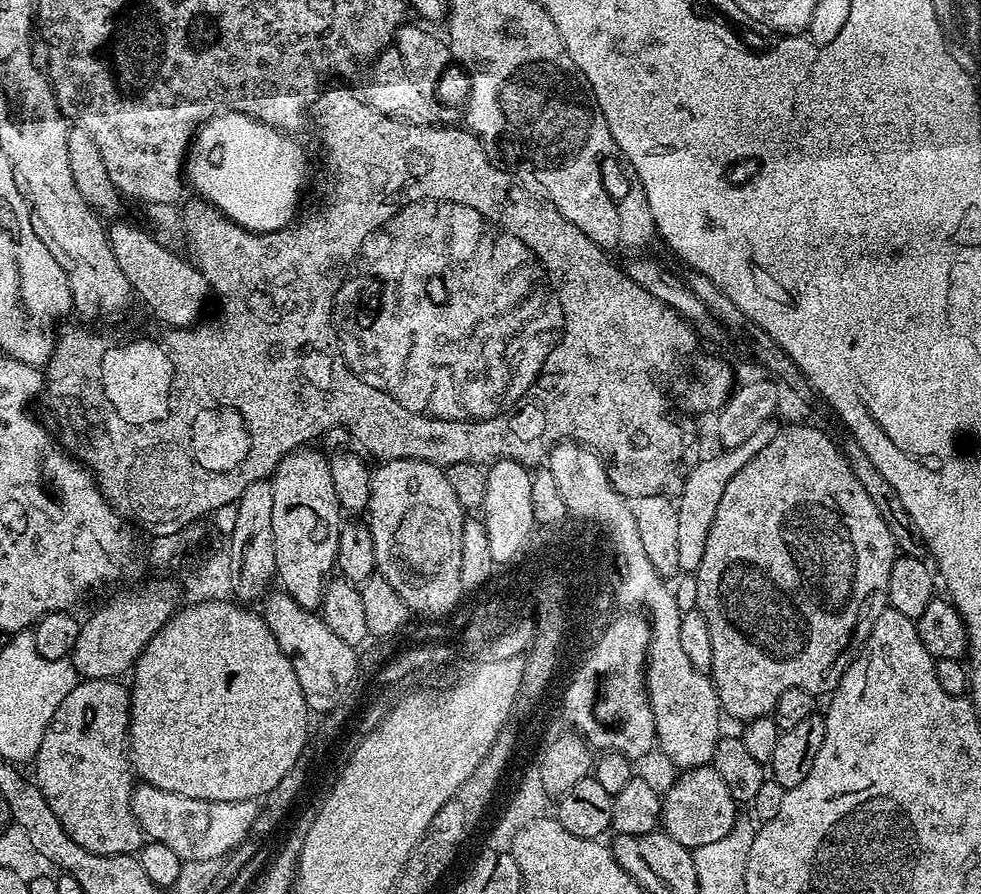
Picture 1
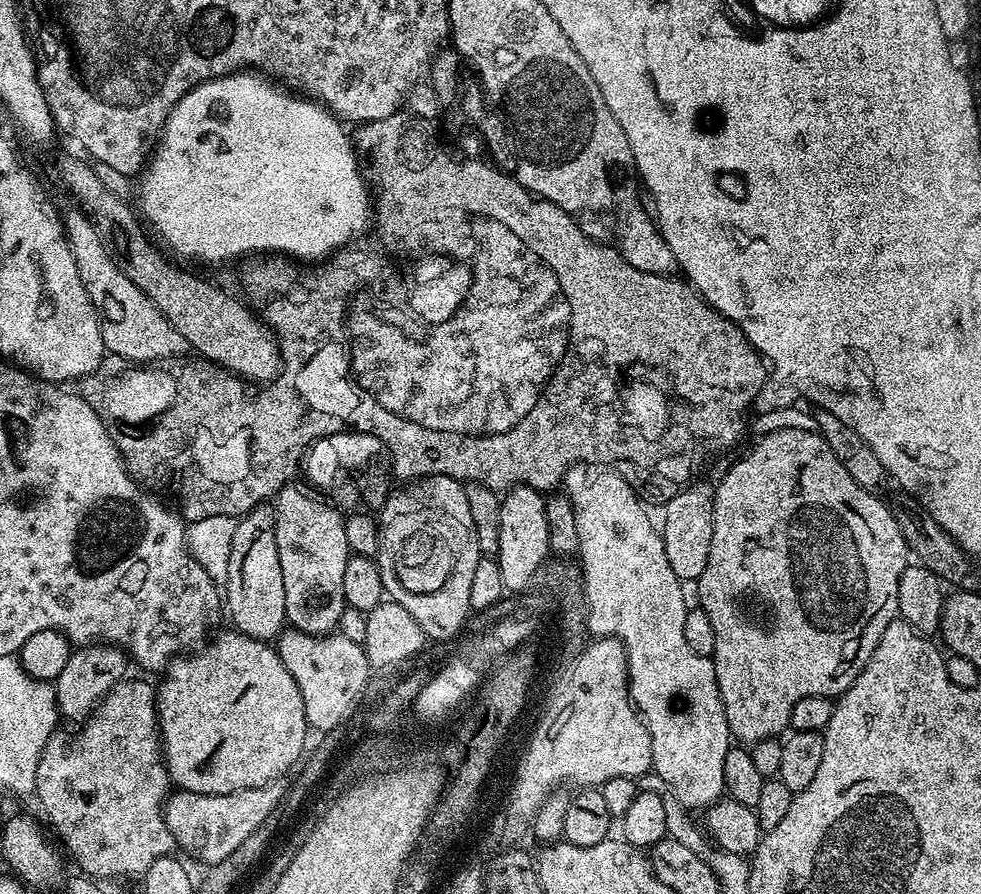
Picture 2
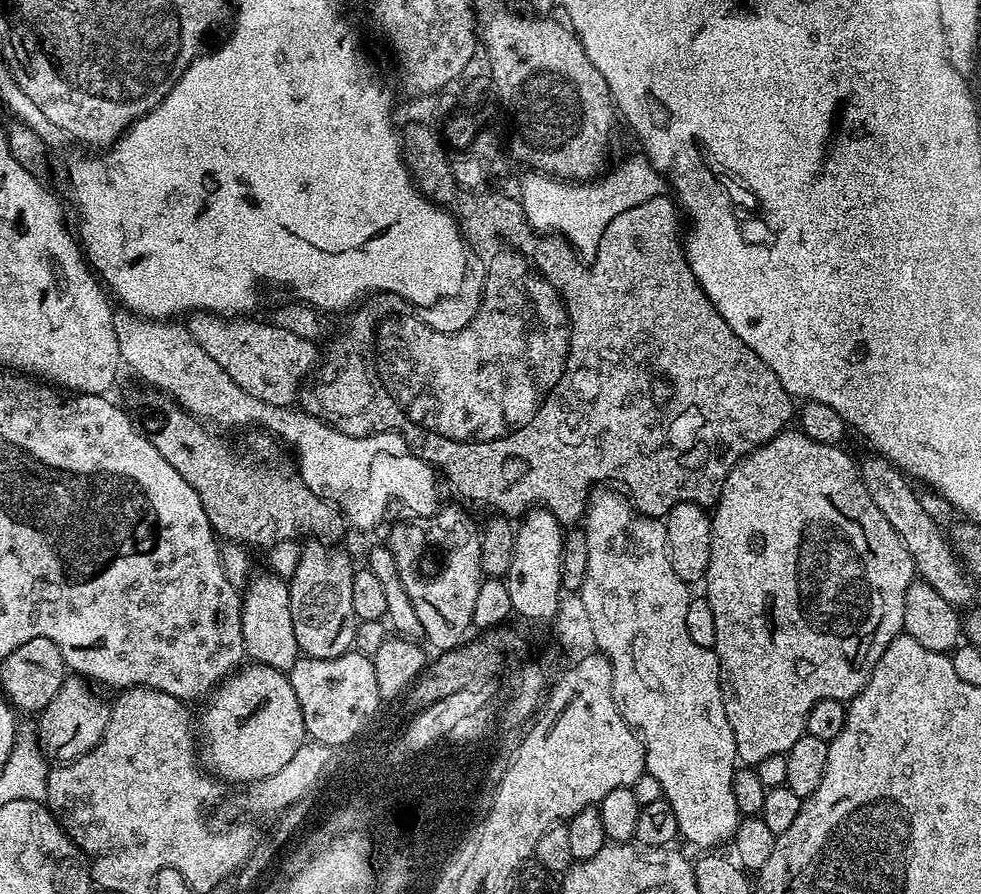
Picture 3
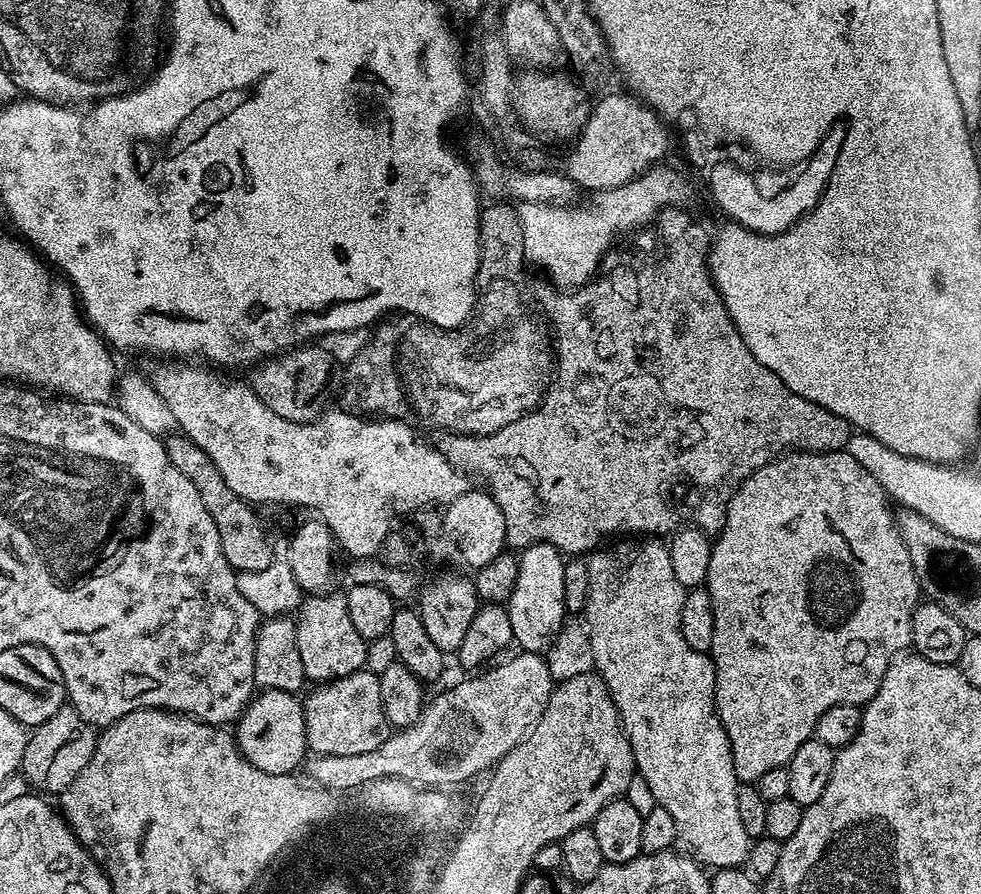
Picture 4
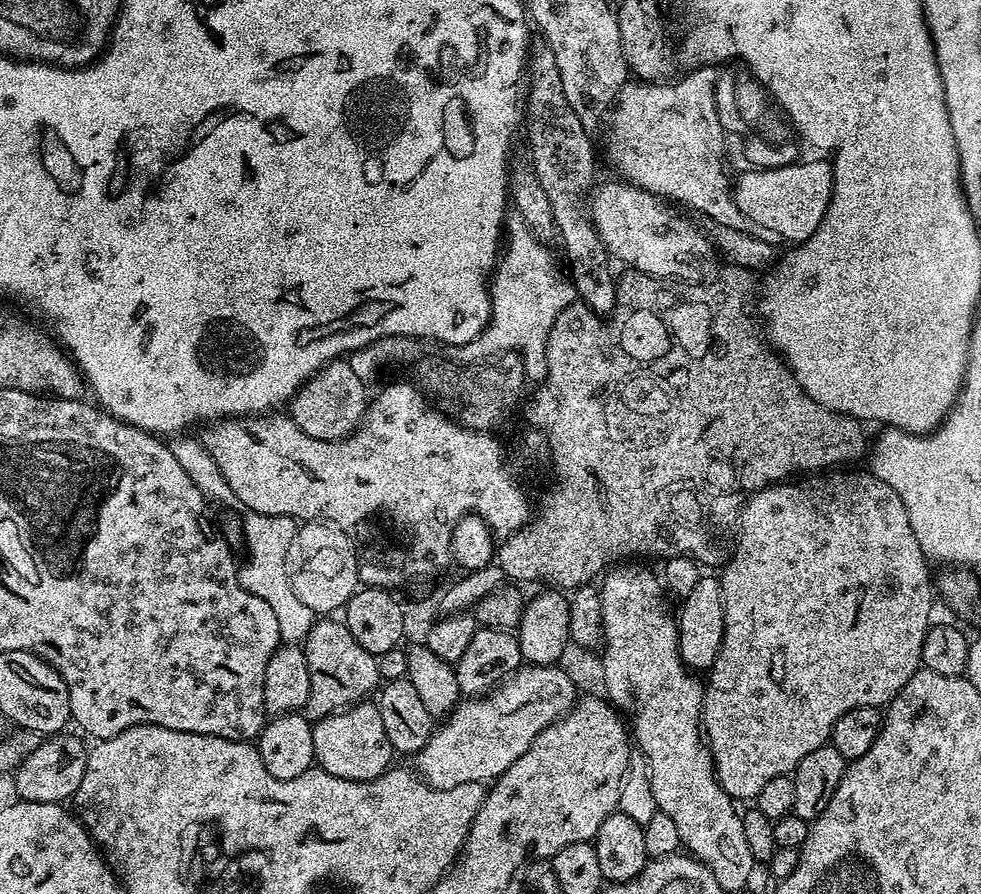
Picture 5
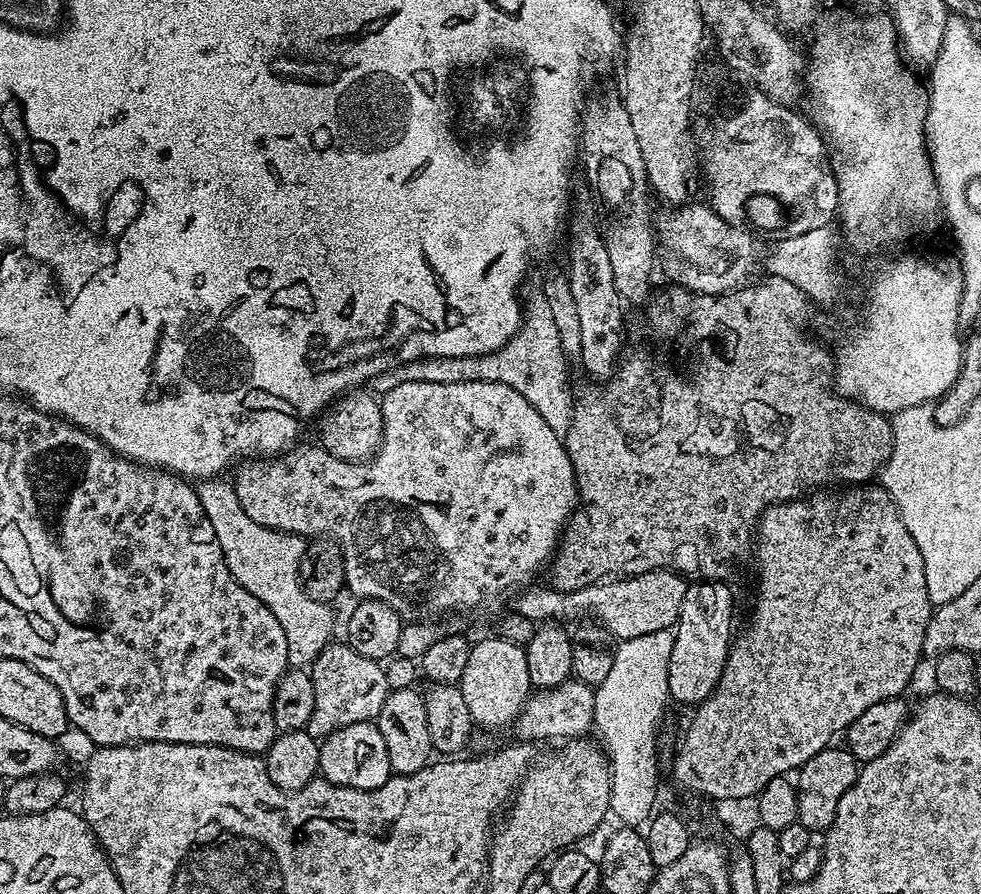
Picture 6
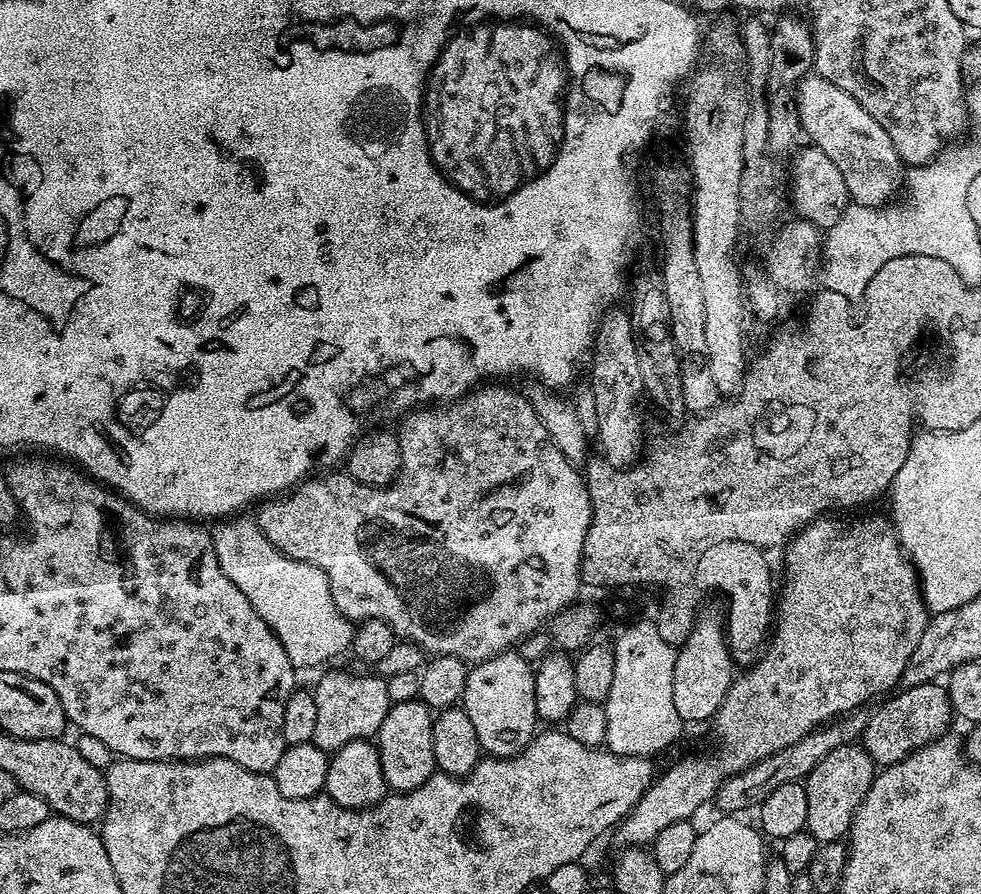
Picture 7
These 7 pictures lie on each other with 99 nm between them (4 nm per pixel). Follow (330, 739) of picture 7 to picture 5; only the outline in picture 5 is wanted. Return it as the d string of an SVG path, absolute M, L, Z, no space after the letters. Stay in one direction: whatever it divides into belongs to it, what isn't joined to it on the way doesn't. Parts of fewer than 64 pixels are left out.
M320 618L308 631L302 647L306 654L306 666L310 666L310 698L302 712L315 722L353 707L377 691L381 683L377 657L372 656L350 634L347 626L336 618Z

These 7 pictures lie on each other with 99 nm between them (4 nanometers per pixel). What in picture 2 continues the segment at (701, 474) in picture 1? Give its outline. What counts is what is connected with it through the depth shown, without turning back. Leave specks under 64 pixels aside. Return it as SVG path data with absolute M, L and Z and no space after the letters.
M695 481L685 487L668 501L664 507L664 528L662 524L661 536L664 540L667 562L671 570L682 582L699 581L702 571L706 570L706 561L709 557L710 542L713 540L713 498L715 496L715 485L713 483Z

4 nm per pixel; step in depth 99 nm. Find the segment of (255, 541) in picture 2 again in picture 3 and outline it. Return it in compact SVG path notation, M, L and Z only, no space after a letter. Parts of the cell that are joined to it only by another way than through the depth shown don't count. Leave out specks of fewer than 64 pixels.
M268 570L261 576L253 575L243 589L240 609L242 610L242 642L247 659L270 666L279 672L287 673L288 669L294 666L294 662L301 655L301 651L298 646L298 638L294 638L294 622L290 622L290 594L285 577L273 574Z

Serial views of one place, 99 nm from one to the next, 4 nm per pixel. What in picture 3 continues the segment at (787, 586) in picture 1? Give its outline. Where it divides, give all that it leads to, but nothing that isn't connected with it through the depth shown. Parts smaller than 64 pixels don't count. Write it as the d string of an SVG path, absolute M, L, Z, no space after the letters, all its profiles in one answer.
M785 430L785 431L783 431L783 432L779 432L779 434L778 434L778 435L776 435L776 437L774 437L774 438L773 438L773 439L772 439L772 440L771 440L771 441L770 441L770 442L766 442L766 443L765 443L765 444L763 444L763 445L762 445L762 447L760 447L760 448L755 448L755 450L753 450L753 452L749 452L749 453L748 453L748 455L747 455L747 456L745 456L745 457L744 457L744 459L743 459L743 460L741 460L741 461L740 461L740 463L739 463L739 464L736 464L736 465L735 465L735 466L734 466L734 467L733 467L733 468L732 468L732 469L731 469L731 470L730 470L730 474L729 474L729 475L728 475L728 477L727 477L727 478L726 478L726 482L725 482L725 483L724 483L724 485L723 485L723 486L722 486L722 490L721 490L721 491L720 491L720 497L718 497L718 498L717 498L717 499L716 499L716 502L715 502L715 505L714 505L714 511L716 511L716 513L715 513L715 512L714 512L714 511L713 511L713 512L712 512L712 513L711 513L711 516L710 516L710 517L711 517L711 521L712 521L712 545L711 545L711 546L710 546L710 560L709 560L709 566L708 566L708 569L707 569L707 570L705 570L705 576L704 576L704 578L703 578L703 581L702 581L702 584L703 584L703 587L705 587L705 586L706 586L706 587L708 587L708 593L706 593L706 599L707 599L707 601L708 601L708 605L709 605L709 606L710 606L710 610L714 610L714 630L715 630L715 631L716 631L716 647L715 647L715 649L714 649L714 651L715 651L715 653L716 653L716 656L717 656L717 658L718 658L718 659L720 659L720 689L721 689L721 690L722 690L722 698L723 698L723 699L724 699L724 709L725 709L725 710L726 710L726 718L727 718L727 719L728 719L728 721L729 721L729 722L730 722L730 726L731 726L731 727L732 727L732 729L733 729L733 730L734 730L734 742L735 742L735 743L736 743L736 755L737 755L737 757L739 757L739 759L740 759L740 760L741 760L741 761L743 761L743 763L744 763L744 764L745 764L745 765L748 765L748 766L755 766L755 765L757 765L757 764L760 764L760 763L761 763L761 762L762 762L762 758L770 758L770 757L771 757L771 756L783 756L783 755L785 755L785 754L786 754L786 753L787 753L787 752L789 752L789 750L790 750L790 749L792 749L792 747L793 747L793 746L794 746L794 742L798 742L798 738L799 738L799 737L800 737L800 736L802 736L802 735L805 735L805 731L804 731L804 719L805 719L805 718L806 718L806 717L808 717L808 715L809 715L809 714L810 714L810 710L811 710L811 709L812 709L812 707L813 707L813 706L814 706L814 702L822 702L822 701L823 701L823 700L825 700L825 699L826 699L826 698L834 698L834 699L835 699L835 700L842 700L842 701L845 701L845 702L847 702L847 701L849 701L849 700L851 700L851 699L852 699L852 697L853 697L853 696L856 696L856 695L857 695L857 694L858 694L858 693L859 693L859 692L860 692L860 691L861 691L861 690L862 690L862 689L863 689L863 688L864 688L864 687L865 687L865 686L866 686L866 682L867 682L867 681L868 681L868 679L869 679L869 678L870 678L870 674L871 674L871 673L872 673L872 671L873 671L873 670L874 670L874 666L875 666L875 665L876 665L876 663L877 663L877 662L878 662L878 658L882 658L882 654L883 654L883 653L884 653L884 651L885 651L885 650L886 650L886 646L890 646L890 642L891 642L891 641L892 641L892 640L893 640L893 639L894 639L894 638L895 638L895 637L896 637L896 636L898 636L898 635L901 635L901 633L903 633L903 632L904 632L904 607L905 607L905 606L906 606L906 590L907 590L907 589L908 589L908 587L910 587L910 585L912 585L912 582L913 582L913 580L915 580L915 579L917 579L917 576L918 576L918 573L917 573L917 571L916 571L916 563L914 563L914 562L913 562L913 560L912 560L912 556L911 556L911 554L910 554L910 553L908 553L908 551L907 551L907 550L906 550L906 546L905 546L905 545L904 545L904 543L903 543L903 542L902 542L902 538L898 538L898 534L897 534L897 533L896 533L896 531L895 531L895 530L894 530L894 526L890 526L890 522L886 522L886 518L882 518L882 510L878 510L878 506L874 506L874 502L873 502L873 501L872 501L872 499L871 499L871 498L870 498L870 494L869 494L869 493L868 493L868 491L867 491L867 490L866 490L866 486L865 486L865 485L864 485L864 483L863 483L863 482L862 482L862 478L861 478L861 477L860 477L860 469L859 469L859 467L858 467L858 464L857 464L857 461L856 461L856 460L855 460L855 459L854 459L854 460L853 460L853 461L852 461L852 460L851 460L851 458L850 458L850 457L848 457L848 456L847 456L847 454L846 454L846 453L844 453L844 452L843 452L843 450L842 450L842 449L843 449L843 447L840 447L840 446L837 446L837 445L834 445L834 444L823 444L823 443L822 443L822 442L818 442L818 441L817 441L817 440L812 440L812 439L810 439L810 437L808 437L808 436L805 436L805 435L804 435L804 433L803 433L803 431L800 431L800 430L796 430L796 432L792 432L792 431L793 431L793 430Z

